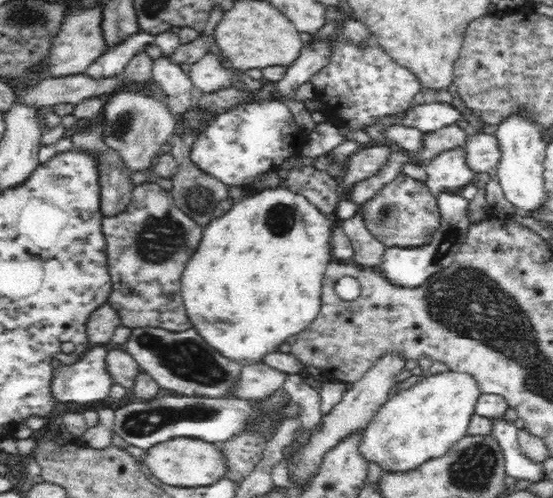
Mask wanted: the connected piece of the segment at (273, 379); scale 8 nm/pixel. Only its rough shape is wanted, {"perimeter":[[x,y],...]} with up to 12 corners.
{"perimeter":[[266,363],[243,364],[232,397],[264,400],[288,373]]}

